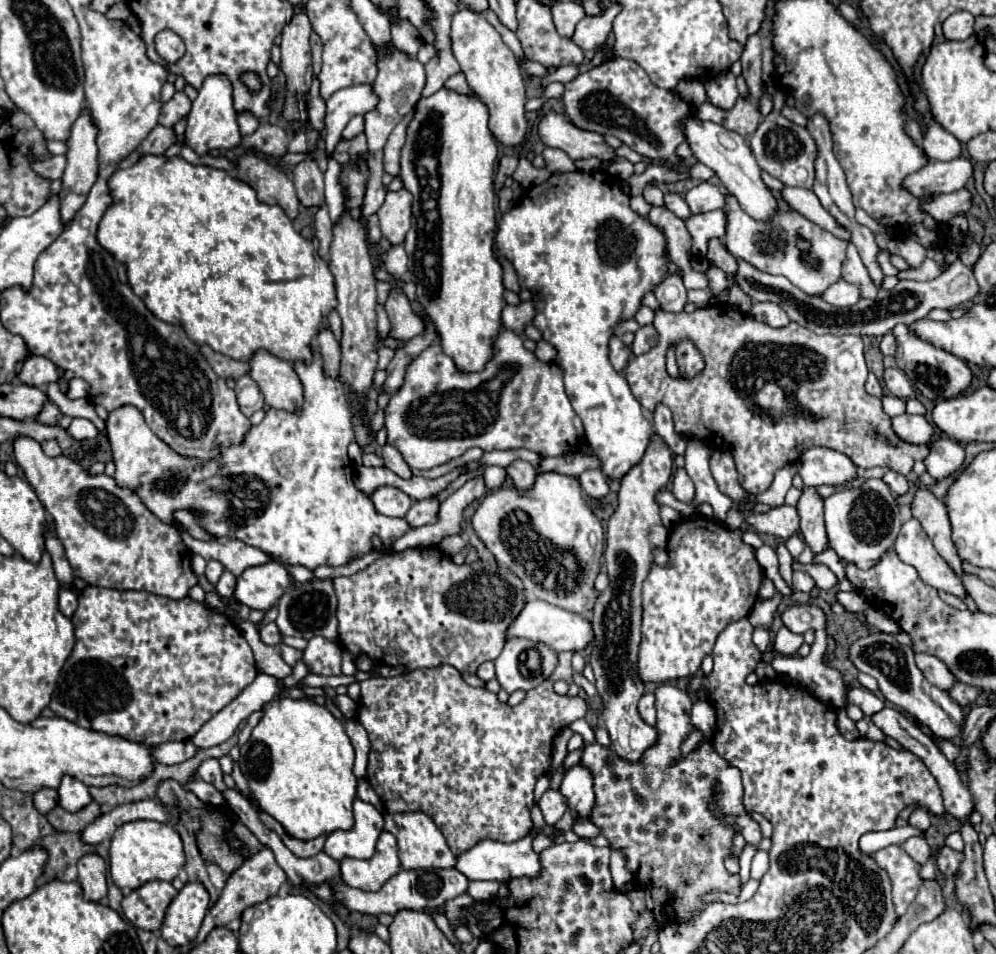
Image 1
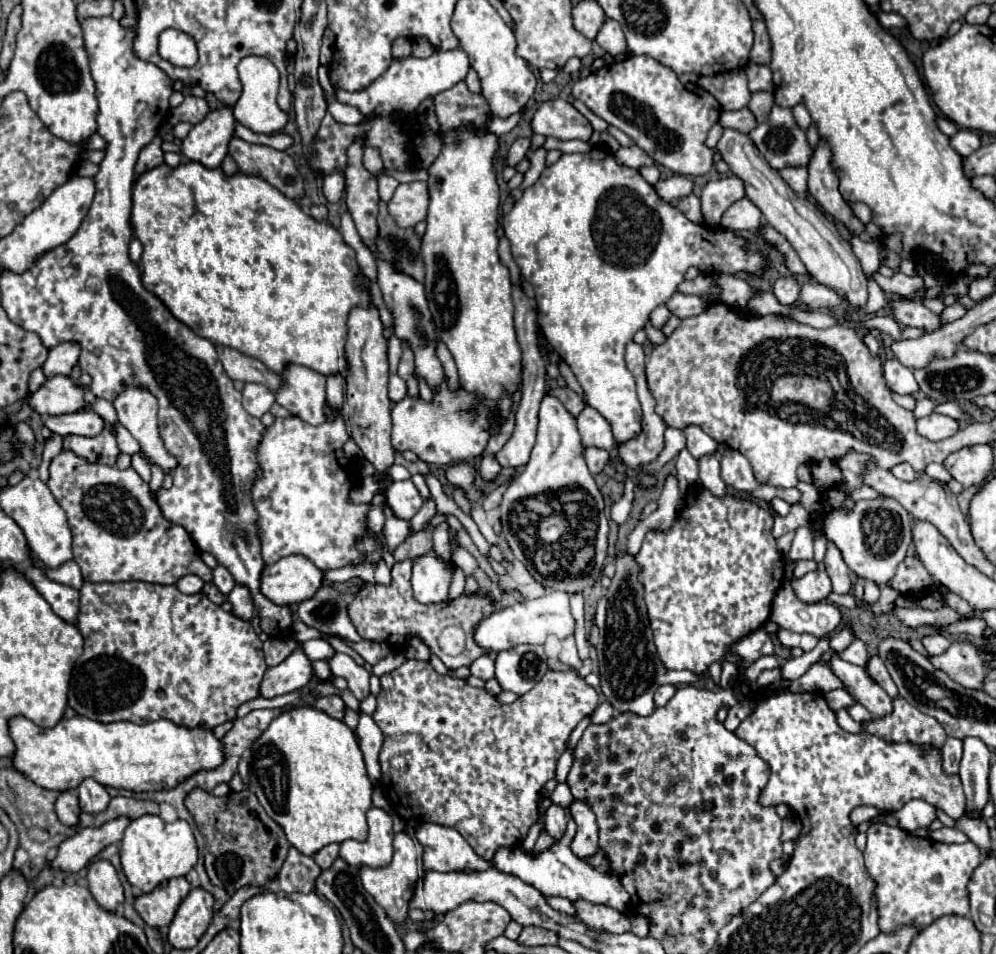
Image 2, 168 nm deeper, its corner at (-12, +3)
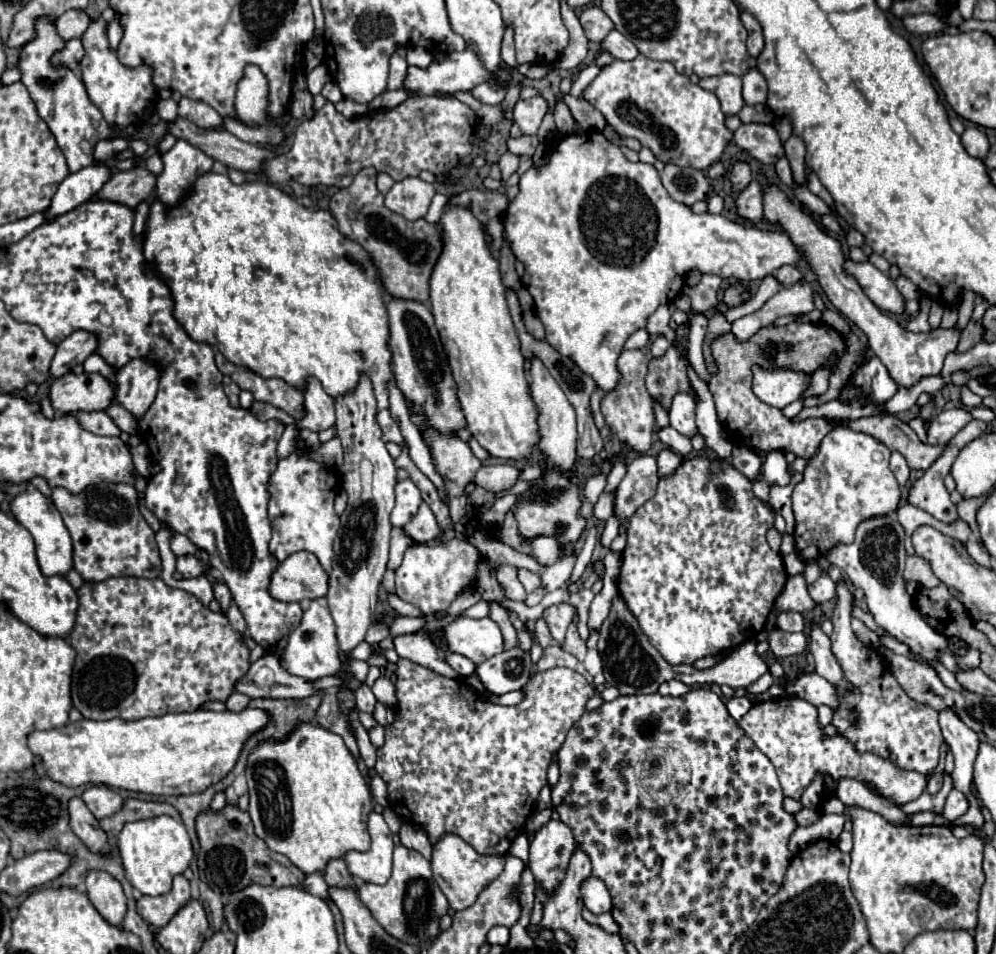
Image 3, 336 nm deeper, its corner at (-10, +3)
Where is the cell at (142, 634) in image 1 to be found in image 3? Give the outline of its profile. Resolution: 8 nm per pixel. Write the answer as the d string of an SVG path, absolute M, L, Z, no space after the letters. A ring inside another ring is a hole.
M116 577L116 579L106 579L102 583L84 583L78 589L78 613L76 613L76 625L68 637L68 643L76 647L76 665L72 673L72 703L74 707L84 715L84 719L96 719L96 721L106 721L106 719L142 719L142 717L156 717L156 715L166 715L166 713L184 713L184 711L198 711L204 703L208 701L222 701L230 695L234 695L234 685L246 677L246 669L250 669L250 649L246 647L244 639L230 629L230 621L226 619L224 613L214 613L206 605L202 605L192 593L182 591L182 589L172 589L168 587L162 579L140 579L140 577Z

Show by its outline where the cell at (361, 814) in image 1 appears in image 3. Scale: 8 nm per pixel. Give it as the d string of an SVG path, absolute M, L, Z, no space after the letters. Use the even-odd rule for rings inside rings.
M372 811L368 817L368 833L372 837L370 849L366 853L350 851L344 859L354 879L382 885L392 873L392 831L388 829L384 817Z

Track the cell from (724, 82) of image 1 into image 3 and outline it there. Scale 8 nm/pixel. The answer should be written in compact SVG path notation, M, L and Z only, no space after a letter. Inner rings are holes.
M720 75L720 77L706 77L698 83L706 91L714 91L722 103L724 115L736 115L744 107L742 99L742 79L736 75Z

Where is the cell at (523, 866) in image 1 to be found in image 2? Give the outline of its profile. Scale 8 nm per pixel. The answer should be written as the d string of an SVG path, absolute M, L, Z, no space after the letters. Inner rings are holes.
M570 821L564 837L556 845L552 845L548 851L540 853L538 857L534 857L532 853L524 853L518 847L512 847L512 849L502 847L496 851L492 863L496 869L500 869L504 873L512 873L530 885L536 885L536 889L546 897L556 895L556 897L566 897L570 901L582 899L582 901L588 901L594 905L608 905L612 909L624 911L628 907L628 893L624 893L624 887L622 887L619 877L607 875L589 866L578 857L572 857L572 851L568 849L568 845L570 845L574 833L576 833L576 823Z

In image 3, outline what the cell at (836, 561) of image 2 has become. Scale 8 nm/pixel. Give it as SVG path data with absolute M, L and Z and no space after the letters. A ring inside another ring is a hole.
M836 581L836 605L834 605L834 613L832 613L832 623L834 623L834 633L830 637L832 641L832 653L836 655L846 679L856 687L854 691L842 691L840 693L840 707L834 711L834 725L838 727L840 735L844 735L848 741L854 743L854 747L858 751L870 751L882 757L892 757L896 761L898 767L902 769L914 769L918 773L932 773L938 765L940 759L940 743L942 743L942 731L938 725L938 713L926 705L920 705L916 701L912 701L896 683L896 679L886 673L882 657L874 651L868 649L864 643L860 643L860 639L854 635L850 619L852 619L852 591L846 585L846 581Z

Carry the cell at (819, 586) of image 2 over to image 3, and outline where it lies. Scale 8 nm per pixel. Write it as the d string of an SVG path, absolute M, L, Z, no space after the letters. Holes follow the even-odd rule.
M822 575L816 583L808 585L808 593L814 599L814 603L824 603L824 601L834 599L836 587L834 587L834 581L828 575Z

